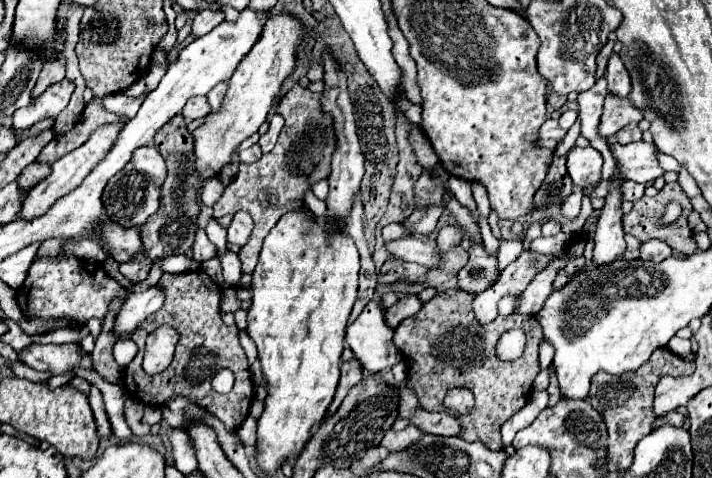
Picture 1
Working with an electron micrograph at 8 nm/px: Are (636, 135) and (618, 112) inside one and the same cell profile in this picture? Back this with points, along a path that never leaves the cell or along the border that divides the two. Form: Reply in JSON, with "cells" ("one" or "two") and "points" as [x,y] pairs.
{"cells":"two","points":[[612,141],[612,139],[616,136],[616,133],[619,133],[624,127],[627,127],[629,124],[638,124]]}

